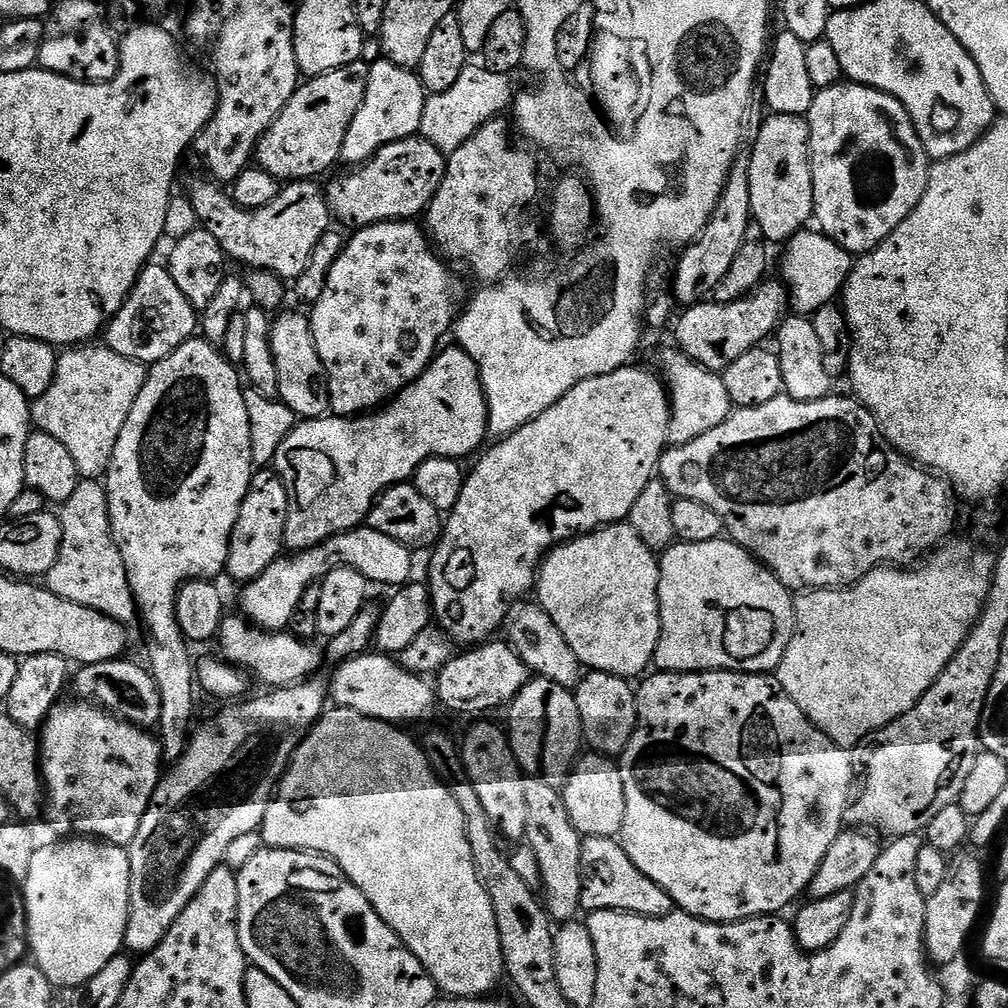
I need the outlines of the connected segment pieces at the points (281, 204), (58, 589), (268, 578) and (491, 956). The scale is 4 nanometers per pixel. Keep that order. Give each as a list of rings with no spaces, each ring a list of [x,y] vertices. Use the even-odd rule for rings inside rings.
[[[200,176],[186,181],[183,191],[190,206],[194,206],[197,225],[218,241],[225,257],[249,264],[247,267],[252,270],[273,272],[285,282],[295,282],[302,270],[306,270],[306,262],[310,262],[318,238],[330,231],[328,223],[334,220],[333,213],[328,211],[325,189],[321,185],[319,188],[316,180],[293,180],[281,187],[274,202],[246,212],[232,201],[225,189],[224,192],[220,189],[223,187],[217,181]]]
[[[72,346],[61,351],[56,357],[56,373],[54,382],[50,382],[50,390],[38,399],[31,401],[32,422],[39,431],[51,434],[70,450],[74,457],[74,466],[78,466],[81,482],[66,498],[66,502],[59,505],[58,515],[62,526],[62,546],[54,566],[46,577],[46,586],[58,598],[66,598],[70,602],[78,602],[78,606],[90,606],[90,610],[98,610],[119,624],[132,626],[137,623],[138,613],[136,599],[132,596],[130,582],[126,578],[126,570],[122,562],[122,554],[112,537],[110,530],[110,506],[108,505],[108,489],[103,483],[88,480],[88,476],[107,477],[110,458],[114,458],[114,446],[118,442],[118,434],[122,434],[122,426],[126,426],[126,418],[130,418],[130,410],[134,410],[134,402],[138,402],[138,394],[142,394],[142,386],[148,377],[149,365],[122,358],[107,346]]]
[[[367,526],[352,528],[349,532],[331,536],[326,542],[305,552],[281,555],[279,560],[266,566],[260,576],[243,585],[239,611],[256,627],[266,632],[278,632],[291,625],[292,615],[294,610],[298,610],[298,602],[302,602],[304,591],[323,580],[330,569],[358,568],[362,575],[370,578],[373,585],[403,586],[410,578],[412,554],[413,549],[407,548],[402,542],[394,542],[394,538],[386,538],[386,534],[378,534],[378,530]]]
[[[333,707],[325,711],[300,741],[300,747],[293,752],[288,770],[276,789],[276,795],[268,803],[264,821],[260,824],[259,835],[269,848],[292,848],[295,852],[315,852],[317,856],[326,856],[334,861],[344,871],[344,877],[354,886],[358,886],[358,890],[362,890],[362,894],[382,918],[382,922],[386,922],[386,926],[390,926],[390,930],[394,930],[394,934],[398,934],[400,941],[412,951],[414,958],[422,962],[422,966],[441,993],[452,998],[484,998],[505,975],[503,950],[499,942],[494,909],[475,873],[470,844],[467,842],[466,826],[463,824],[458,803],[454,802],[450,790],[428,763],[423,747],[417,741],[415,744],[404,732],[407,731],[385,724],[383,720],[363,716],[349,708]]]

